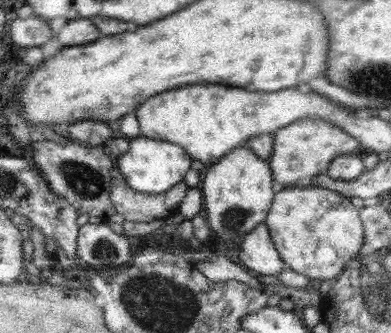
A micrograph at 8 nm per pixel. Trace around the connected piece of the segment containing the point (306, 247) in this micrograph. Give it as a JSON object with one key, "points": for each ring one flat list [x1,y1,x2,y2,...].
{"points":[[284,187,276,193,272,209,265,223,272,233,273,243,279,250,281,259,296,273,301,273,313,283,333,281,344,271,348,260,357,256,364,243,363,222,357,217,357,209,349,203,350,199,342,197,333,190,321,187]]}

